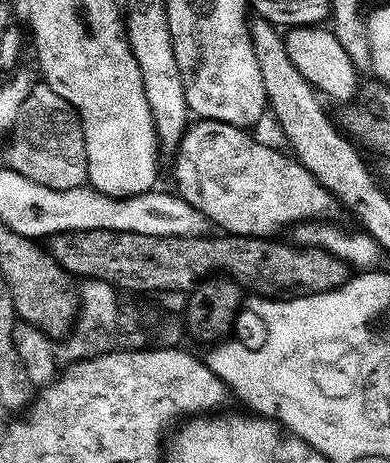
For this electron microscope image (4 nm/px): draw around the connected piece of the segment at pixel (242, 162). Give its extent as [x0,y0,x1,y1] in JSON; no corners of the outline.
[173,118,336,237]

